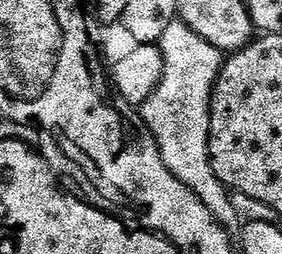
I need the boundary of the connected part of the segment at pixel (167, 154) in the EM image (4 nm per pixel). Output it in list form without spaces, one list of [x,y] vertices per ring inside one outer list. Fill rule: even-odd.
[[[173,19],[165,29],[159,42],[164,59],[162,77],[155,91],[139,107],[139,113],[148,132],[152,135],[157,148],[160,151],[164,166],[181,183],[196,195],[197,198],[208,209],[219,209],[225,207],[231,220],[235,221],[239,217],[239,211],[231,196],[230,190],[222,184],[218,176],[215,175],[213,164],[210,159],[210,103],[213,98],[213,87],[224,65],[225,55],[217,47],[212,47],[201,35],[196,35],[180,19]]]

